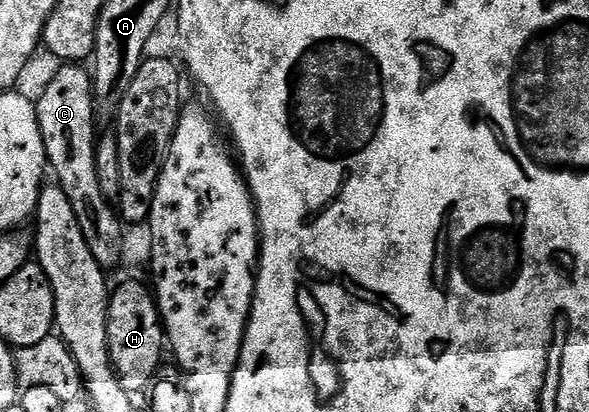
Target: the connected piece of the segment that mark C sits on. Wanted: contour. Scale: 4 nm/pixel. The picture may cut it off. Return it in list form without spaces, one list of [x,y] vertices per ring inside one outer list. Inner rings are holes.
[[[70,62],[62,66],[48,86],[44,96],[36,107],[38,121],[46,147],[46,159],[53,179],[68,196],[72,210],[76,214],[76,222],[80,226],[80,234],[84,234],[84,242],[88,242],[88,250],[92,250],[92,258],[103,270],[111,270],[122,260],[122,228],[123,221],[116,211],[115,205],[104,198],[100,190],[100,178],[96,174],[96,135],[94,136],[94,108],[96,97],[92,91],[92,76],[85,67]]]

